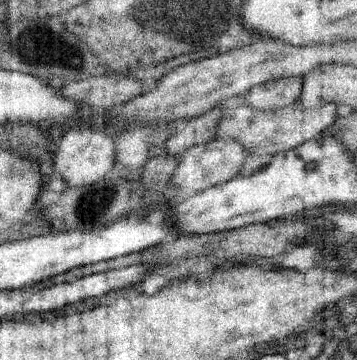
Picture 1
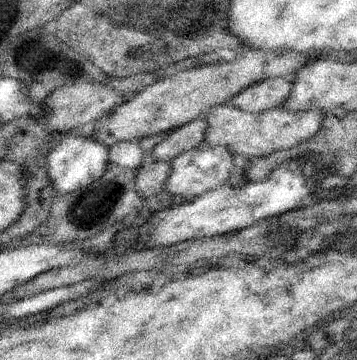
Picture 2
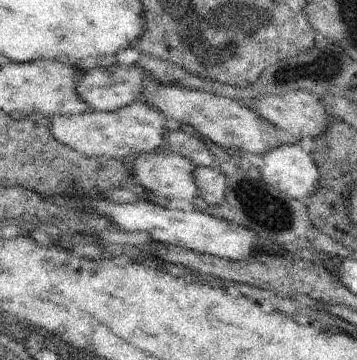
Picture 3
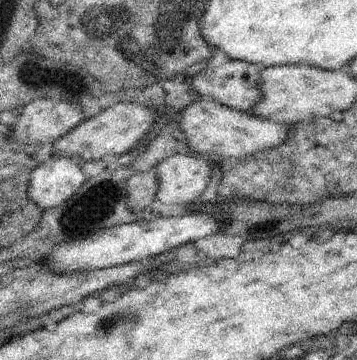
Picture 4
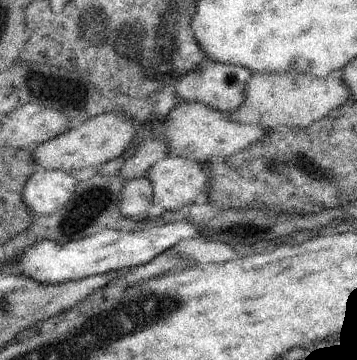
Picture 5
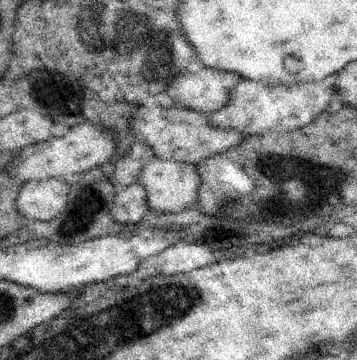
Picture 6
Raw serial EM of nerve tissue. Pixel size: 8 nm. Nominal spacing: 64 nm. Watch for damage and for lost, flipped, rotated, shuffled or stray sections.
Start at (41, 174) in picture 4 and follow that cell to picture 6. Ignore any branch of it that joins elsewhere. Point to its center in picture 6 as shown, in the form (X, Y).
(40, 200)

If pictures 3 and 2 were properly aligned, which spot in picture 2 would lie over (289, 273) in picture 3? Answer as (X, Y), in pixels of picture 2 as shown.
(67, 273)

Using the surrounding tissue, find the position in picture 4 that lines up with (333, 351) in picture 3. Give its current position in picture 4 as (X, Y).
(23, 351)

